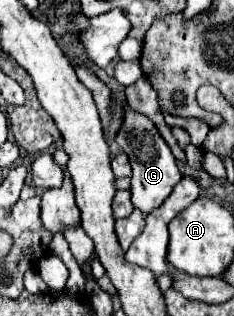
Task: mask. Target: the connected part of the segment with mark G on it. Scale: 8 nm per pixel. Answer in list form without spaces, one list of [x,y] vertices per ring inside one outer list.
[[[130,107],[126,109],[124,125],[120,127],[116,141],[122,147],[122,151],[128,155],[130,165],[132,165],[132,187],[130,187],[132,203],[142,213],[150,213],[152,209],[160,207],[170,197],[174,185],[182,179],[176,159],[170,153],[164,139],[160,137],[160,133],[156,131],[156,127],[152,125],[152,121],[140,113],[134,113]]]

